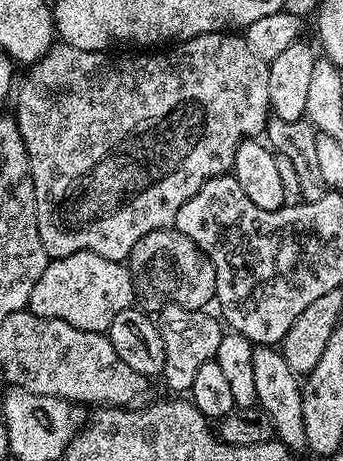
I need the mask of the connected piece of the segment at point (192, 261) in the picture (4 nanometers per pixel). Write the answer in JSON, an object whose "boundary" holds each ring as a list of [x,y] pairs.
{"boundary":[[[167,228],[140,236],[128,259],[134,297],[140,303],[151,302],[155,308],[179,306],[185,310],[201,310],[215,301],[216,272],[208,256],[188,236]]]}

